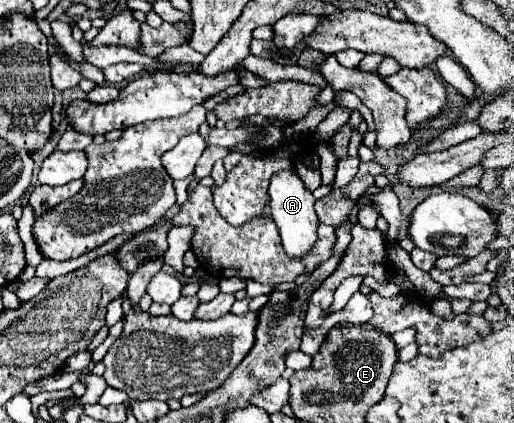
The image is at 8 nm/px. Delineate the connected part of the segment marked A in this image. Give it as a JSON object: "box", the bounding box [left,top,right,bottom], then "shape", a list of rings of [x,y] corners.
{"box":[269,170,319,258],"shape":[[[281,170],[277,174],[273,174],[273,180],[269,184],[269,206],[271,206],[271,216],[275,220],[275,224],[279,226],[281,232],[281,242],[285,246],[285,252],[293,258],[301,258],[303,254],[307,254],[315,240],[317,240],[317,224],[319,218],[313,210],[315,204],[315,196],[311,190],[305,188],[303,180],[299,178],[297,172],[293,170]]]}

